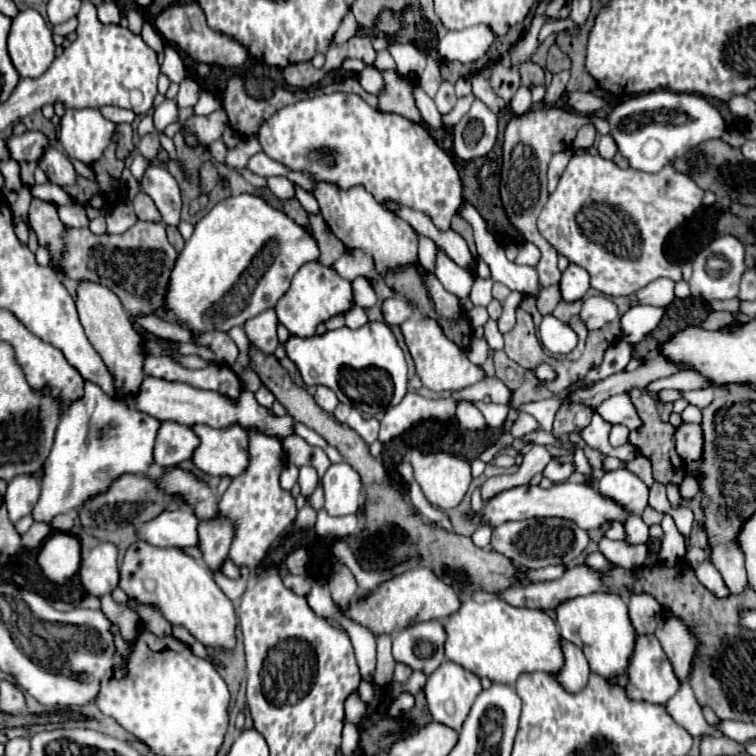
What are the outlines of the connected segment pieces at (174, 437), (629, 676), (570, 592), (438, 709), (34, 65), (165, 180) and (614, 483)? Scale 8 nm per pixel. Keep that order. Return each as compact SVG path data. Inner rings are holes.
M162 422L154 444L154 464L174 466L184 460L190 460L198 444L200 438L192 432L190 426L176 422Z
M654 634L638 636L634 658L632 658L632 662L628 666L628 672L626 672L626 686L624 686L626 696L630 700L644 700L644 702L664 704L664 702L668 702L678 692L678 688L680 688L680 682L674 676L672 664L666 658L666 654L664 654L658 638Z
M572 566L558 580L534 582L528 586L512 586L498 596L516 608L556 610L556 604L562 604L564 600L604 590L606 588L602 584L600 572L594 572L588 566Z
M444 662L444 664L440 664L440 668L436 668L436 672L432 672L432 676L428 676L424 692L426 692L426 702L428 702L428 710L430 710L432 718L458 732L462 728L476 696L482 692L482 686L480 686L480 678L474 672L468 672L454 662Z
M24 10L12 20L8 54L20 78L42 76L54 60L52 32L36 10Z
M148 162L146 172L140 180L140 186L142 186L142 192L146 192L154 200L156 208L162 214L164 224L178 226L182 200L180 200L180 188L174 176L166 168L154 166Z
M630 470L608 472L598 482L600 496L620 504L630 514L642 514L648 506L648 486Z

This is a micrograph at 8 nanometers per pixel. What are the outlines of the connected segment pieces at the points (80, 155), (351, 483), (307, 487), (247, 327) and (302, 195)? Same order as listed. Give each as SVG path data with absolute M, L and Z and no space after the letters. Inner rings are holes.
M66 108L66 114L60 120L58 140L70 158L94 164L108 148L114 130L116 124L106 120L100 110Z
M330 464L322 478L324 486L324 510L330 516L342 516L342 514L356 514L360 508L360 476L358 472L346 464Z
M302 466L300 468L300 476L298 476L298 486L300 486L300 494L302 496L310 496L312 490L318 484L318 474L312 466Z
M264 310L262 314L250 318L244 324L244 332L254 348L258 348L264 354L274 354L276 346L280 344L278 336L276 336L276 324L278 324L276 312Z
M296 186L296 198L298 198L298 202L302 204L302 208L304 208L308 214L318 214L316 198L314 198L312 194L308 194L306 190L302 190L300 186Z

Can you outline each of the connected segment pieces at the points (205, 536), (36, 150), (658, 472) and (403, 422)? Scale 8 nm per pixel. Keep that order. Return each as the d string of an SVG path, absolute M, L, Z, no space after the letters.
M218 516L214 520L204 520L198 524L198 532L200 532L198 550L202 552L204 564L212 572L220 572L222 564L228 556L228 548L230 548L232 534L234 534L232 522L224 516Z
M24 132L22 136L8 138L10 156L18 162L22 162L22 160L38 162L40 156L44 154L46 146L48 146L48 138L42 132Z
M630 388L630 390L628 390L628 396L630 396L634 408L638 410L638 416L640 416L642 422L644 422L640 430L630 432L630 442L632 442L634 446L638 446L640 452L650 460L654 480L658 480L658 482L662 482L662 484L668 484L668 482L680 484L682 478L686 476L686 464L684 464L684 460L680 460L680 456L676 454L676 448L674 448L674 426L672 426L672 424L664 424L664 422L660 420L660 412L658 412L654 400L652 400L648 394L644 394L642 390Z
M406 394L396 408L390 408L384 418L380 420L380 436L382 444L390 442L392 438L404 434L410 426L422 420L438 420L448 422L456 414L458 402L454 398L422 398L418 394Z

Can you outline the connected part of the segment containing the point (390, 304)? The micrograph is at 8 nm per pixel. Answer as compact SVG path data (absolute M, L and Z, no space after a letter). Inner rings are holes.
M386 298L382 302L382 314L386 324L402 324L404 320L408 320L414 314L414 306L406 300L406 298Z

